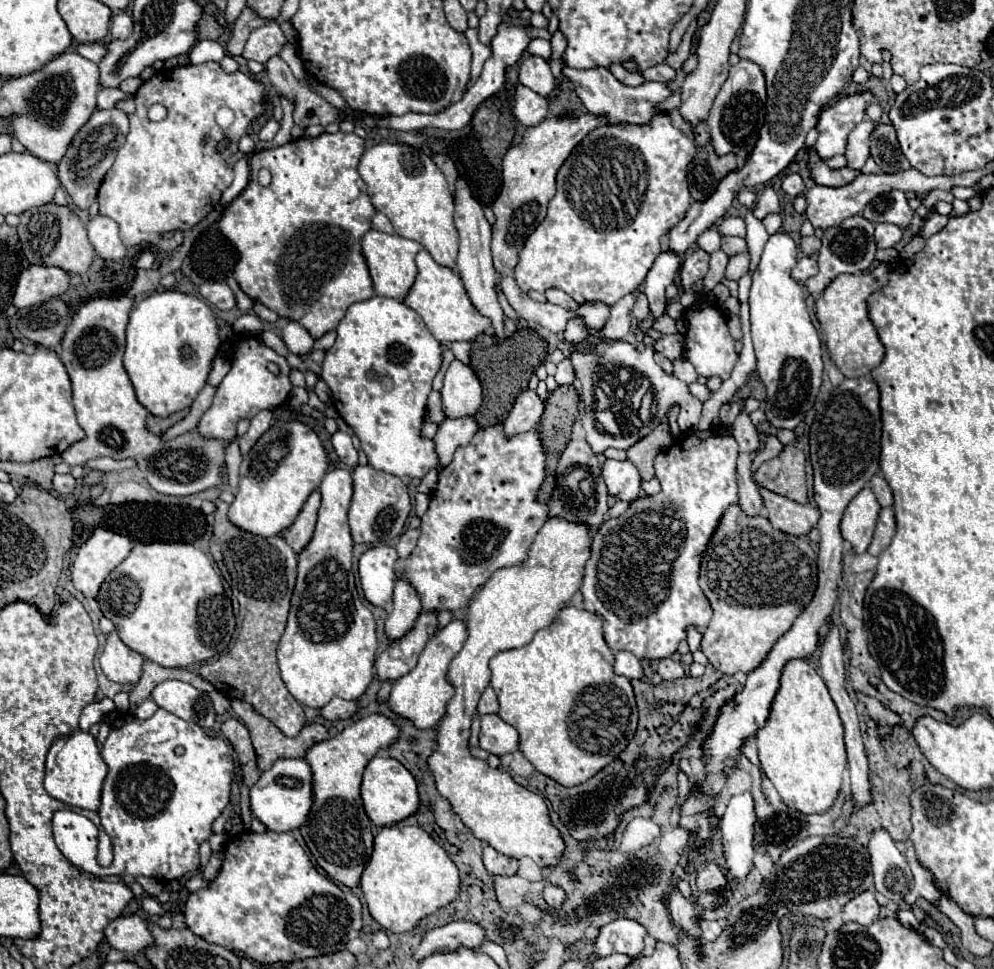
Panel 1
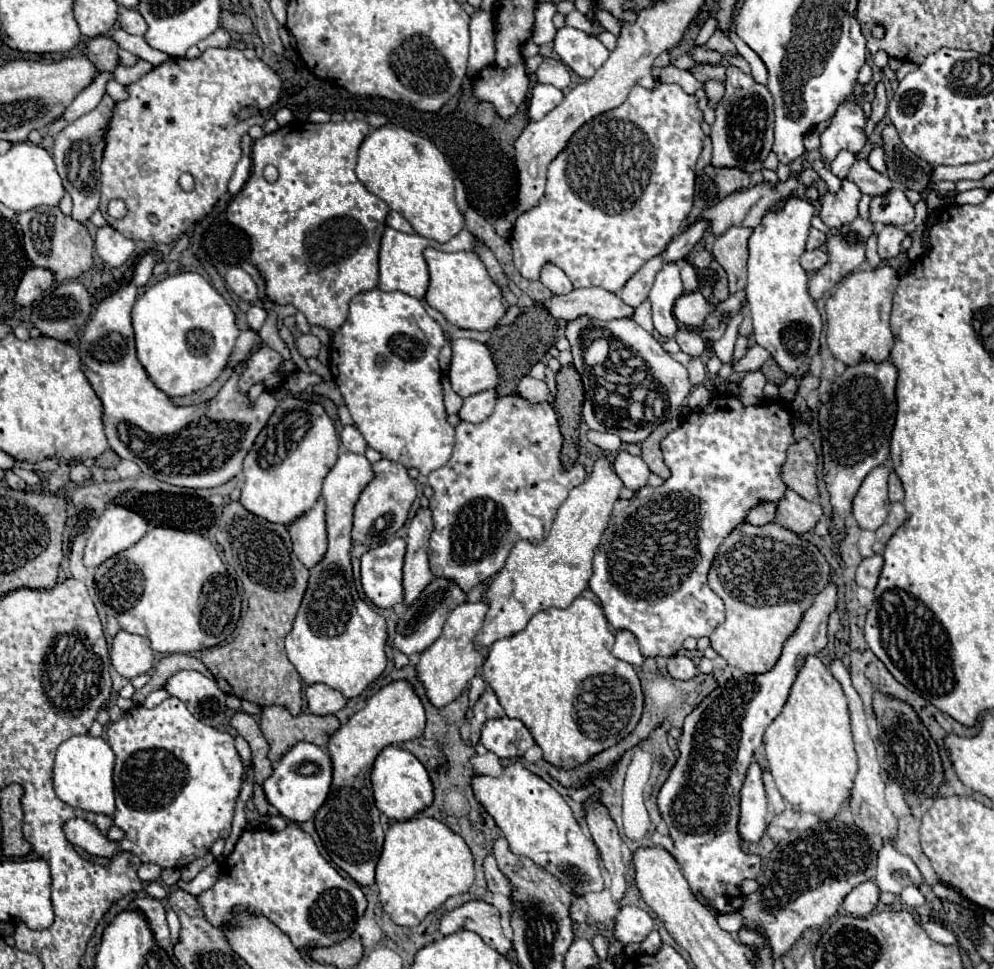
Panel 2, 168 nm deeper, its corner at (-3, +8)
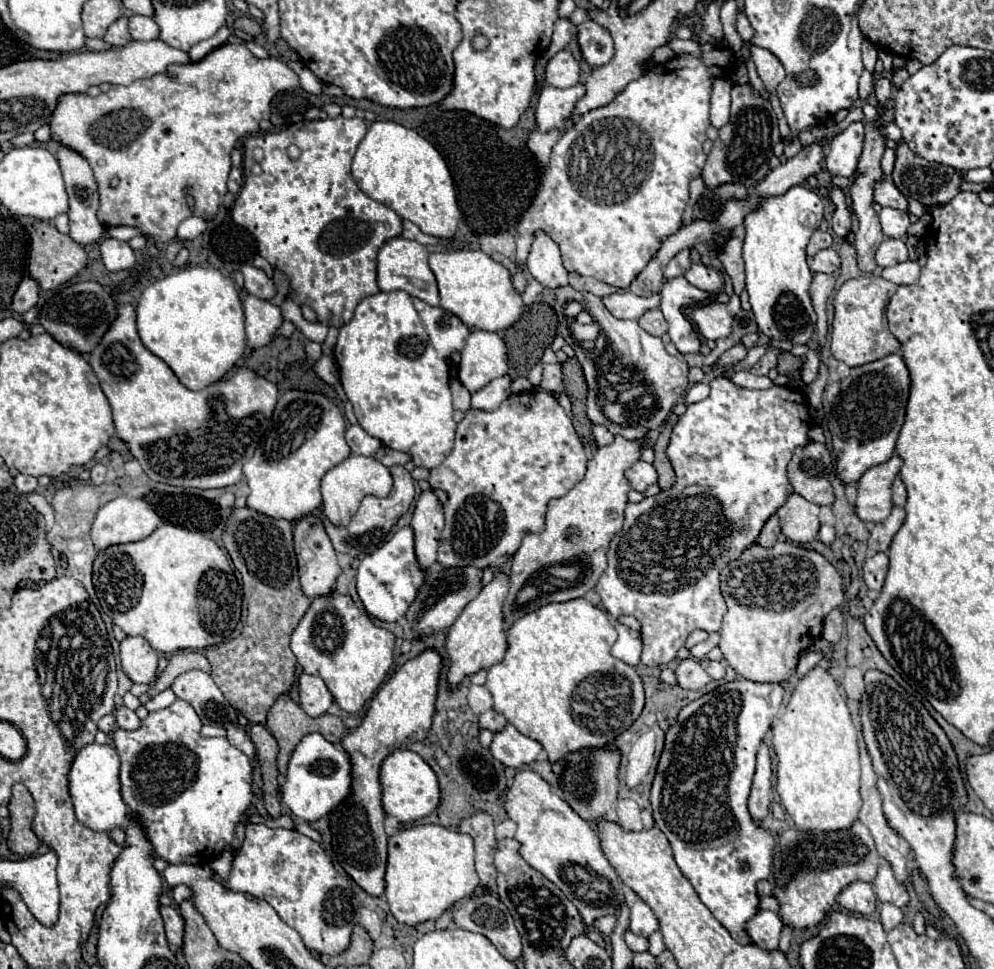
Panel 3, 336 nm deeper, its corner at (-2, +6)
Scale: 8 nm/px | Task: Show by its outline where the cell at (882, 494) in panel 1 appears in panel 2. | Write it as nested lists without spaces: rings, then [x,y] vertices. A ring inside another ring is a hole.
[[[895,472],[889,474],[889,500],[891,502],[901,502],[903,500],[903,488],[901,488],[901,480],[897,478]]]

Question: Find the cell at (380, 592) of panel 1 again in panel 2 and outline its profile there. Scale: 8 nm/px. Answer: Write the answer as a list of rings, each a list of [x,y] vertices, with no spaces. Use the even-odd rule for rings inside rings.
[[[405,540],[381,544],[361,558],[361,584],[365,596],[379,608],[391,608],[403,602],[401,568],[405,556]]]

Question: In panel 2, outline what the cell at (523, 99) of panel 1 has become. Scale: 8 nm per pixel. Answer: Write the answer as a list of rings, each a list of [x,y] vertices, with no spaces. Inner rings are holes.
[[[535,84],[529,98],[529,116],[533,120],[541,120],[547,112],[551,112],[557,104],[561,104],[561,100],[563,100],[563,92],[557,90],[555,86]]]

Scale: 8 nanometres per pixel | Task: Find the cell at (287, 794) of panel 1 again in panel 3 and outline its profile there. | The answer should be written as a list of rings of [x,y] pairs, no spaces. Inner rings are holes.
[[[314,732],[304,736],[296,746],[288,764],[286,782],[282,784],[280,798],[290,808],[292,816],[316,822],[350,796],[350,782],[352,782],[352,766],[346,750],[328,742],[326,738],[322,738],[322,734]]]

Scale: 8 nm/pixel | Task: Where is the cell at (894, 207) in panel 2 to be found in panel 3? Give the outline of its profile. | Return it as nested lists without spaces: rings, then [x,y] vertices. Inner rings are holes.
[[[882,208],[880,212],[880,224],[888,238],[904,238],[906,230],[910,226],[908,214],[894,208]]]

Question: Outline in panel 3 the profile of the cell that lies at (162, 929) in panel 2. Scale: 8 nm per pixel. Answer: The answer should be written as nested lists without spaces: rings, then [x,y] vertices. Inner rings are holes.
[[[162,906],[160,912],[164,918],[168,942],[182,946],[182,942],[184,942],[184,918],[182,918],[182,914],[178,912],[176,906]]]

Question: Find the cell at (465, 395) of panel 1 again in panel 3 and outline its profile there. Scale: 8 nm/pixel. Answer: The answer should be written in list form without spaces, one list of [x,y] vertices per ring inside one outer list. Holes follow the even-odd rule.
[[[486,330],[470,332],[458,366],[460,382],[470,392],[478,392],[488,382],[504,376],[506,372],[508,372],[508,354],[502,336]]]

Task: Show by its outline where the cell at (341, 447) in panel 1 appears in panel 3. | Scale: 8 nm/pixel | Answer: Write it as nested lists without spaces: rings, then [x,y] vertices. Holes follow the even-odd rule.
[[[354,424],[346,430],[346,442],[352,448],[352,454],[362,454],[362,456],[372,456],[382,448],[382,442],[374,436],[370,436],[362,426]]]

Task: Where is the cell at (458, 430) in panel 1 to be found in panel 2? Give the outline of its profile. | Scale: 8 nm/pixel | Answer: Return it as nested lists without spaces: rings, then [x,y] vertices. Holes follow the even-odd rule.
[[[485,390],[485,392],[473,394],[473,396],[463,400],[463,406],[459,410],[459,420],[471,422],[471,424],[479,424],[487,416],[491,416],[495,402],[497,402],[495,390]]]

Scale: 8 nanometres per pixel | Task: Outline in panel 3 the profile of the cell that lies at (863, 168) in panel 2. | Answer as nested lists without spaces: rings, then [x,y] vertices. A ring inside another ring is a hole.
[[[882,180],[878,182],[878,186],[874,188],[874,200],[880,204],[880,206],[890,206],[890,208],[898,208],[898,210],[906,210],[908,212],[908,200],[900,194],[900,190],[888,182],[888,180]]]

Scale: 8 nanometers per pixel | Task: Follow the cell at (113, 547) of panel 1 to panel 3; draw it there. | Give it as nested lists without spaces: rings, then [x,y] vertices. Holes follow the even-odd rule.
[[[120,496],[104,504],[92,526],[92,542],[96,550],[112,544],[136,542],[150,536],[160,524],[160,516],[144,498]]]

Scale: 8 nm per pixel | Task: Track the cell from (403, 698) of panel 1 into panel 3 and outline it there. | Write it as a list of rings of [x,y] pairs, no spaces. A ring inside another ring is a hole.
[[[496,572],[492,582],[488,582],[482,592],[470,600],[470,604],[462,610],[458,620],[450,626],[448,638],[446,638],[446,650],[450,654],[450,672],[448,672],[448,682],[450,686],[456,686],[462,682],[464,676],[470,676],[482,668],[490,668],[492,664],[500,662],[506,654],[508,646],[508,626],[502,618],[502,604],[508,594],[508,584],[510,578],[504,572]]]

